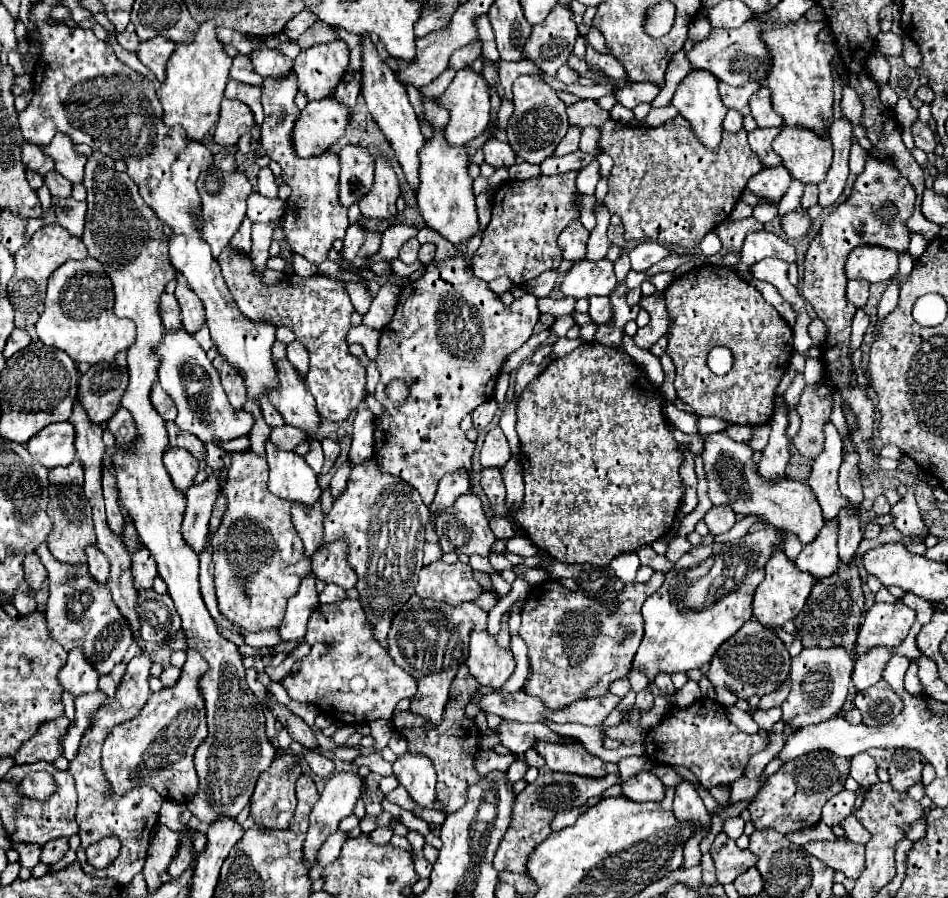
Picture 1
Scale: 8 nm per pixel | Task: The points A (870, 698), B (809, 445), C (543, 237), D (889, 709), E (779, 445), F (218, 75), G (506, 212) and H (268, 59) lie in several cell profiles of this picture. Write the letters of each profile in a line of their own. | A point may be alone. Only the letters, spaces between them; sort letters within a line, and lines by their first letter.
A D
B
C G
E
F
H

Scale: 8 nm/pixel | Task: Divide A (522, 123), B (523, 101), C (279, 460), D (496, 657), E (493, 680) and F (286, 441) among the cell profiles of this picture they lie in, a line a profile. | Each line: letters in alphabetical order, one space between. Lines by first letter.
A B
C
D E
F

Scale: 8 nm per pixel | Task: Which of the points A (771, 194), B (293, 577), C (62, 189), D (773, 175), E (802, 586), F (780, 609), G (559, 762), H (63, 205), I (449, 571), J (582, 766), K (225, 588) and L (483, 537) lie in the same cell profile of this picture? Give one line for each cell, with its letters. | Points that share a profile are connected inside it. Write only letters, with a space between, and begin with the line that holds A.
A D
B K
C
E F
G J
H
I
L

